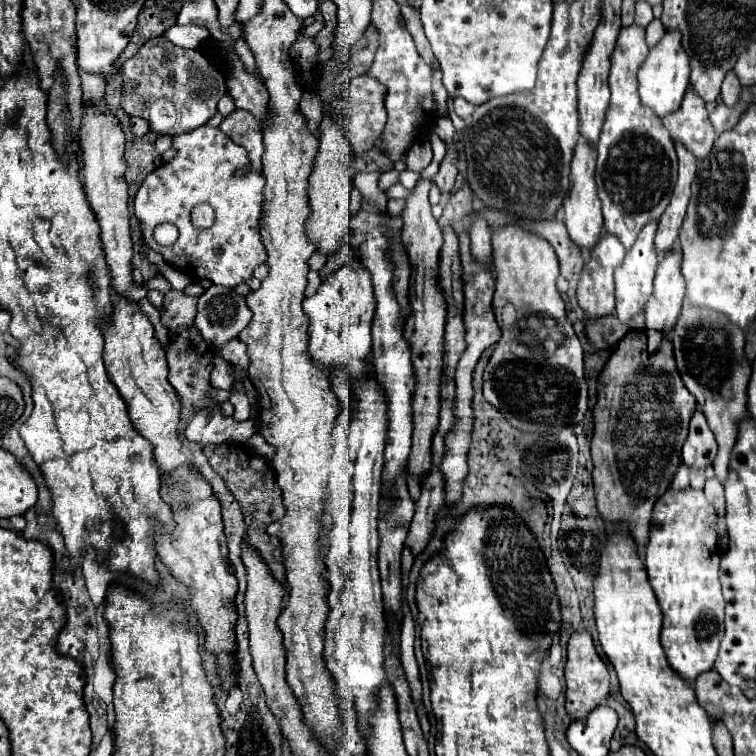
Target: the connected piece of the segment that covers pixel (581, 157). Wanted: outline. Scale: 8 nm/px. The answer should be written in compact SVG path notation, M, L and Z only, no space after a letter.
M578 140L578 146L574 148L572 154L572 162L570 162L570 192L564 200L564 210L566 210L566 228L570 238L582 246L582 248L592 248L594 242L598 242L598 238L602 236L602 206L600 206L600 198L596 194L596 182L594 182L594 168L596 168L596 150L594 146L590 146L586 140Z

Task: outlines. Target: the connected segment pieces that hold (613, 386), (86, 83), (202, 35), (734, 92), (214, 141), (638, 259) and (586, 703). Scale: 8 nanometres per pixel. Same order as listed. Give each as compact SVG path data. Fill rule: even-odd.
M630 330L612 350L604 370L598 376L598 398L594 404L594 436L592 436L592 462L594 462L594 492L600 516L604 522L616 524L624 520L642 552L648 542L650 514L656 498L670 486L682 462L682 444L688 436L688 422L696 410L696 398L686 390L672 354L672 342L664 338L660 348L650 354L646 348L646 334Z
M78 66L78 72L81 78L81 88L83 91L82 100L84 102L95 102L101 106L100 100L105 95L105 82L102 76L88 74Z
M176 24L174 28L166 30L164 36L177 46L198 49L203 41L210 38L210 32L204 26L180 26L180 24Z
M728 70L726 72L726 78L722 80L722 100L728 106L732 106L732 104L736 104L738 96L740 96L740 80L734 74L734 70Z
M200 126L198 130L192 130L190 134L178 134L172 138L172 148L176 150L174 158L166 164L162 164L160 168L154 168L140 184L138 194L134 198L134 206L136 206L136 216L140 220L142 226L142 234L144 234L144 242L158 254L162 254L162 258L166 260L166 264L170 264L172 268L178 268L182 274L190 276L190 278L206 278L212 284L218 286L226 286L226 288L236 288L238 284L246 282L248 278L252 278L252 272L256 266L266 264L268 262L268 254L266 254L266 246L262 244L262 236L260 236L260 218L262 218L262 190L264 190L264 176L260 172L248 172L242 178L236 178L234 172L242 166L248 166L248 154L242 146L234 144L230 140L230 136L226 136L220 128L210 128L210 126ZM208 202L214 210L216 210L216 222L212 224L212 228L208 230L198 230L192 226L190 222L190 212L196 204ZM158 224L176 224L180 230L180 236L176 240L176 244L172 246L160 246L154 240L154 228Z
M652 220L642 228L642 232L638 234L638 240L626 252L624 262L614 272L614 280L616 280L616 314L618 314L618 318L630 318L632 314L638 314L644 308L646 298L652 294L654 272L656 272L656 266L658 266L658 256L656 256L656 250L654 250L656 226L658 226L658 222Z
M588 630L572 632L566 650L568 650L568 660L566 660L566 666L564 666L564 674L566 674L566 712L572 718L584 718L586 714L590 714L590 710L594 710L602 702L602 698L608 696L608 668L602 662L602 658L598 656L596 646L594 646Z

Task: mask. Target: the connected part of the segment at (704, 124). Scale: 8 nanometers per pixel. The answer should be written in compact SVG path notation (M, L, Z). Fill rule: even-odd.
M692 86L686 90L680 108L666 114L662 122L670 130L672 138L682 142L696 158L702 160L706 154L710 154L716 132L710 124L704 100L692 90Z

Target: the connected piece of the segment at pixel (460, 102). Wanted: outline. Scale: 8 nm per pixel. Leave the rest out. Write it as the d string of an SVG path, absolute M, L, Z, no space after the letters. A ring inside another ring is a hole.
M454 98L454 112L460 116L460 118L468 118L472 112L474 112L474 106L470 102L466 102L464 98Z

